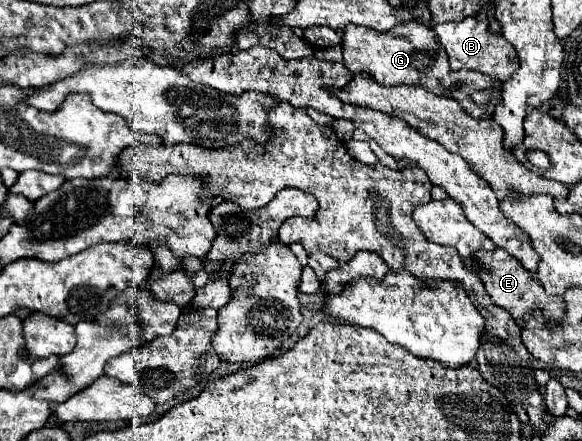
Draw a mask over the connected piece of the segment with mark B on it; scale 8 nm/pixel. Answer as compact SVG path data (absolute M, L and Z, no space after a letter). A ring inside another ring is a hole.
M479 16L465 18L461 22L445 22L435 26L433 32L449 56L451 70L475 70L493 76L499 82L505 82L515 72L515 68L519 68L519 56L515 56L515 48L511 48L511 44L507 44L501 34L489 34L487 18L483 18L481 22Z

